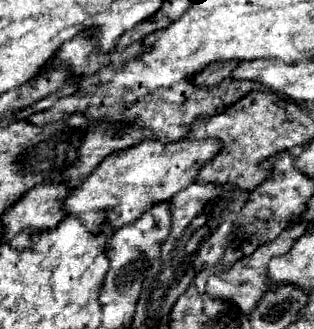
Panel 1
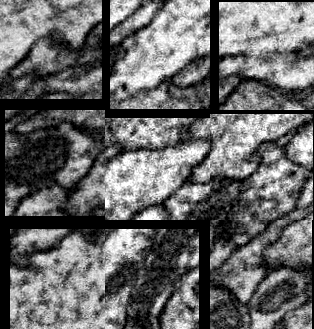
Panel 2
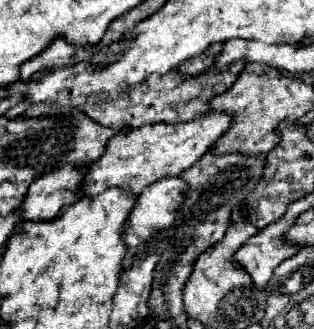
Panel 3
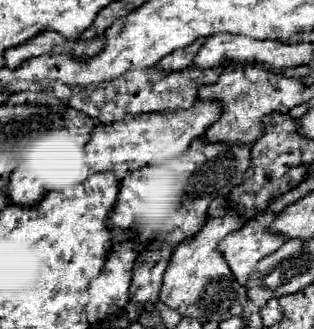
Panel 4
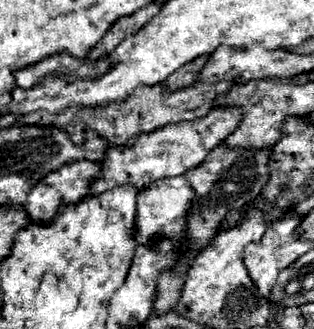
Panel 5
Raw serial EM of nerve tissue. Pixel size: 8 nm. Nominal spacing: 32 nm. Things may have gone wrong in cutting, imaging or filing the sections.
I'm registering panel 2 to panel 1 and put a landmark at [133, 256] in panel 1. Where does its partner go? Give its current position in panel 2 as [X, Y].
[116, 267]

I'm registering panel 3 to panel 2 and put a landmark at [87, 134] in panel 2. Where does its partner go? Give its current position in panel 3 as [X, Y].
[98, 118]

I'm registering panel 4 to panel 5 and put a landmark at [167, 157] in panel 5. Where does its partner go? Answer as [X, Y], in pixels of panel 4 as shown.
[153, 143]

